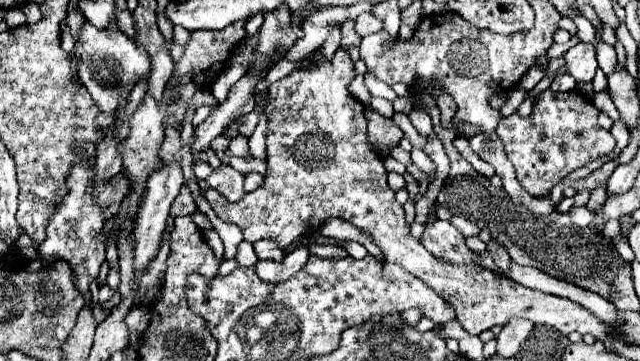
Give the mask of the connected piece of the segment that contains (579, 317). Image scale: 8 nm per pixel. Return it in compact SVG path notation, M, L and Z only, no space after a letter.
M338 48L332 60L326 60L320 54L320 58L312 60L312 66L306 64L296 68L268 88L266 182L258 190L244 194L236 204L228 202L212 188L206 190L204 196L218 218L240 226L244 240L256 242L268 238L282 250L298 236L308 236L320 230L326 218L342 218L370 234L374 244L380 246L386 262L400 264L406 272L438 292L438 296L454 308L456 320L468 334L478 336L492 326L506 324L510 318L526 318L534 324L552 326L562 334L576 330L604 342L606 336L610 336L610 328L580 304L530 290L510 278L498 278L492 270L438 260L422 246L422 242L412 238L404 220L404 210L396 204L394 190L386 182L384 164L366 140L364 106L348 92L354 76L354 62L344 48Z

